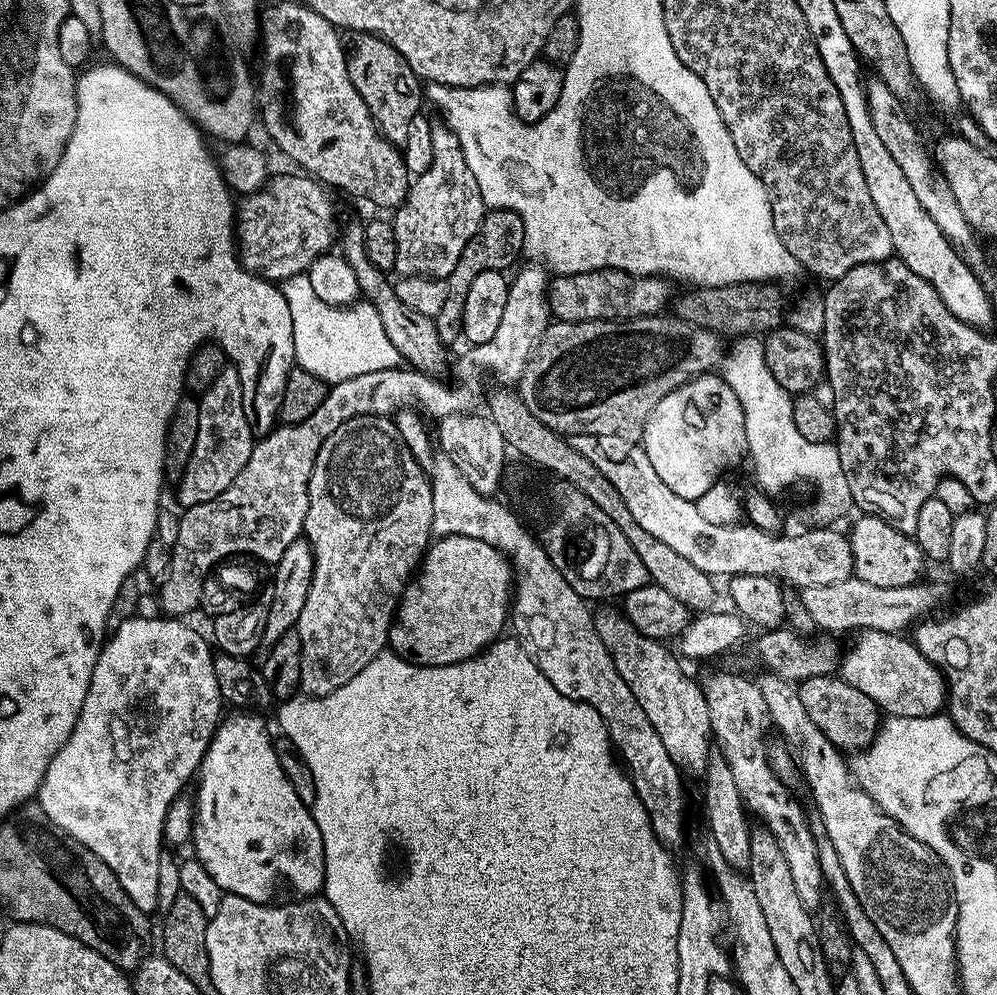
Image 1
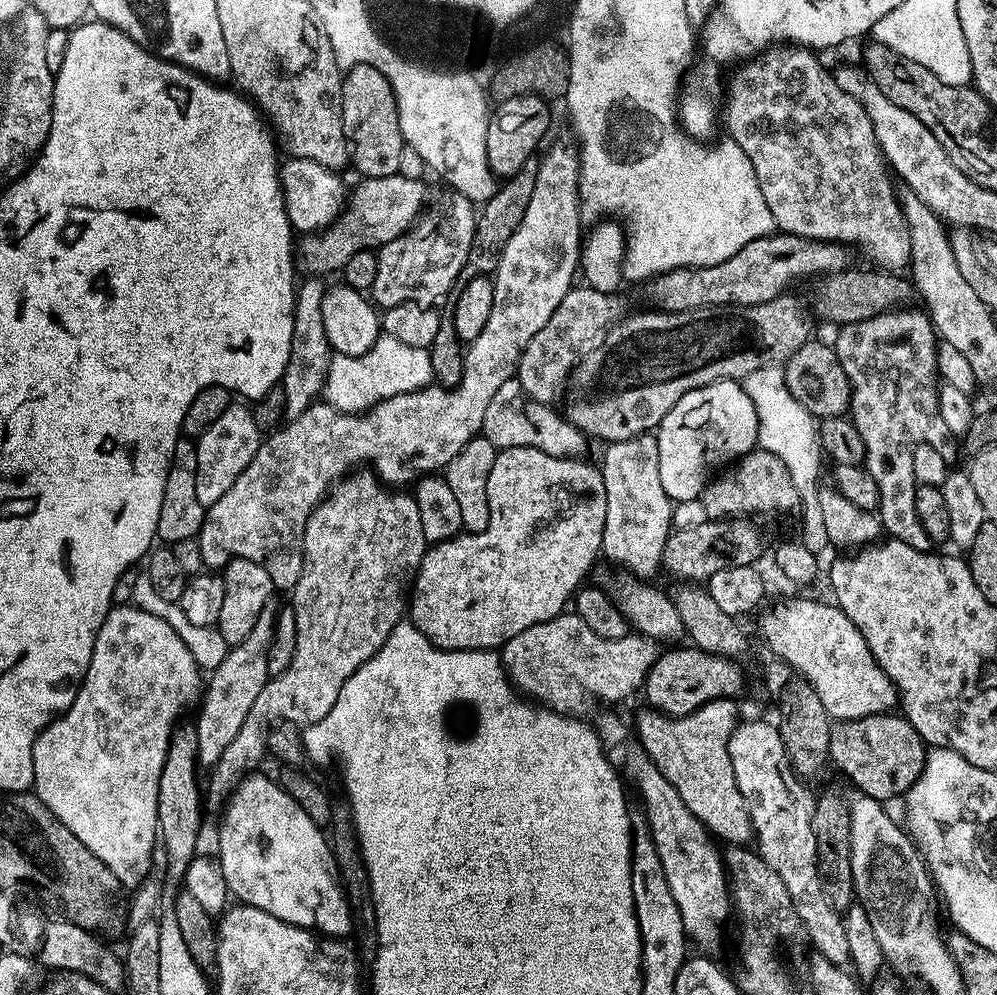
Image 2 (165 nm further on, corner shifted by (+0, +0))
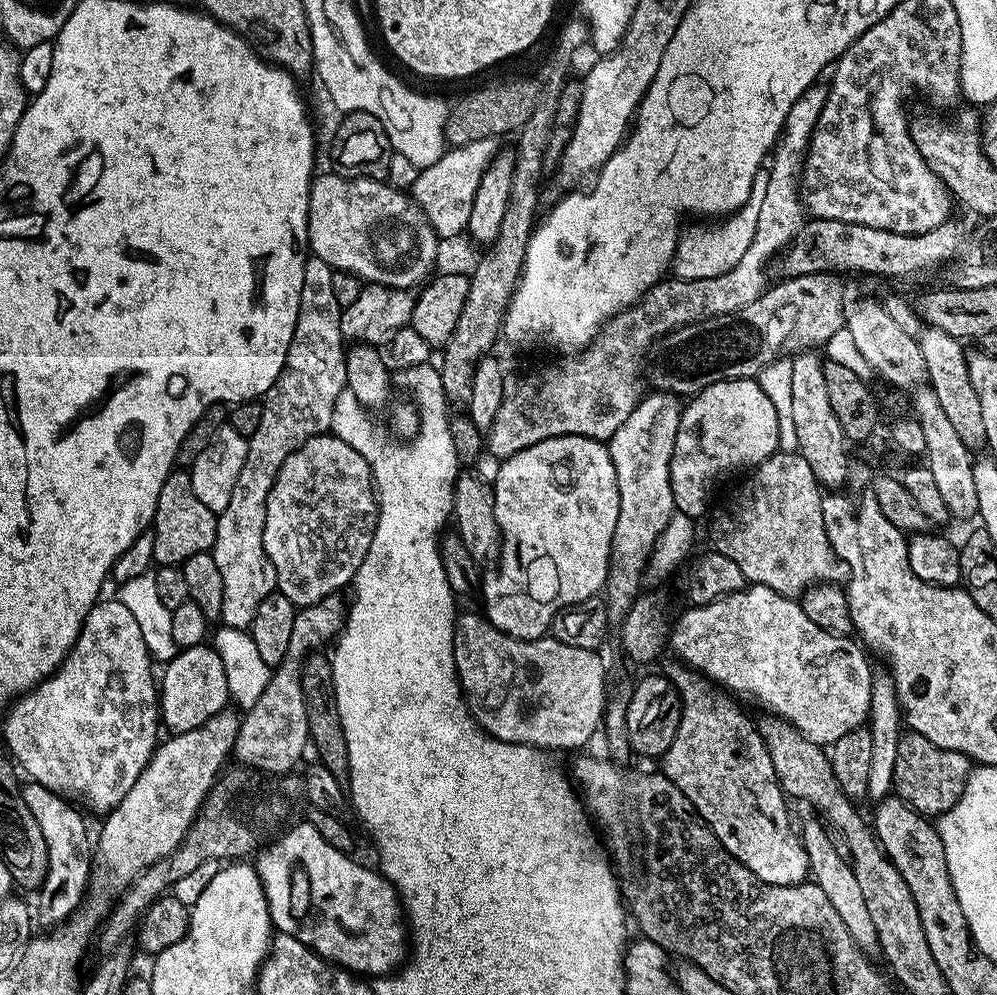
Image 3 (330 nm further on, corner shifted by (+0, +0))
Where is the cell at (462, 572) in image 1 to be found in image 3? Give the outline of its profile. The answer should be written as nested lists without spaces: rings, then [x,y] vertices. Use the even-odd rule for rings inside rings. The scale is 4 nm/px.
[[[552,437],[501,459],[494,483],[494,510],[502,543],[496,572],[482,580],[482,612],[497,630],[520,640],[545,637],[552,620],[566,606],[601,595],[608,583],[619,501],[618,474],[610,450],[607,443],[594,438]]]

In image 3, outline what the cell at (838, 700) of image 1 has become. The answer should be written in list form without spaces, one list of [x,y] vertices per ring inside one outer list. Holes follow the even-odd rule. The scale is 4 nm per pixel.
[[[908,730],[901,735],[898,742],[898,756],[894,762],[892,786],[895,795],[905,800],[914,811],[929,818],[939,818],[946,810],[950,810],[950,806],[954,806],[954,802],[958,802],[973,767],[973,761],[969,760],[966,754],[958,754],[954,750],[942,750],[942,746],[934,746],[930,738],[922,738],[922,734]]]

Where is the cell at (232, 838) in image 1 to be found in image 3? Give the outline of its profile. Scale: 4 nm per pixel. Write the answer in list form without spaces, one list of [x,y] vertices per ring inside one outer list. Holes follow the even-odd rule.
[[[296,822],[268,847],[260,849],[254,867],[264,887],[272,927],[277,933],[298,938],[298,942],[311,948],[317,956],[353,974],[371,978],[387,976],[405,963],[410,948],[400,895],[375,867],[363,868],[352,858],[347,852],[334,850],[312,824]]]

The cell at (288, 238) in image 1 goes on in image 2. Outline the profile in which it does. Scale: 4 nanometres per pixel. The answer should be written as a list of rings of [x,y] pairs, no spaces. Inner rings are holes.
[[[397,174],[386,178],[364,178],[359,182],[361,184],[353,192],[351,189],[344,211],[332,225],[319,234],[299,237],[294,256],[299,267],[308,271],[309,277],[323,277],[323,272],[339,273],[356,252],[379,250],[386,242],[397,240],[420,219],[429,203],[427,183],[424,180]]]

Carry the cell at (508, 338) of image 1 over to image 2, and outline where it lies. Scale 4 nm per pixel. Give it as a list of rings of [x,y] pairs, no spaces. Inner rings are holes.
[[[558,142],[549,148],[543,159],[539,159],[534,192],[526,206],[525,217],[514,230],[513,237],[506,242],[493,272],[493,309],[490,310],[486,326],[482,326],[482,334],[478,334],[478,338],[474,338],[464,352],[464,381],[452,388],[429,386],[413,392],[399,392],[359,414],[340,412],[327,402],[317,402],[311,404],[301,416],[271,433],[261,443],[250,466],[238,474],[234,486],[230,486],[230,490],[226,490],[218,502],[207,505],[198,537],[205,569],[223,569],[233,558],[258,562],[258,566],[270,574],[273,589],[291,590],[298,582],[298,574],[302,574],[306,522],[312,509],[319,506],[337,480],[368,465],[374,466],[376,475],[385,485],[408,486],[425,474],[447,469],[448,463],[483,429],[486,410],[495,391],[503,382],[515,377],[526,344],[545,326],[560,301],[573,288],[574,276],[577,276],[582,260],[580,224],[579,149],[575,143]]]

